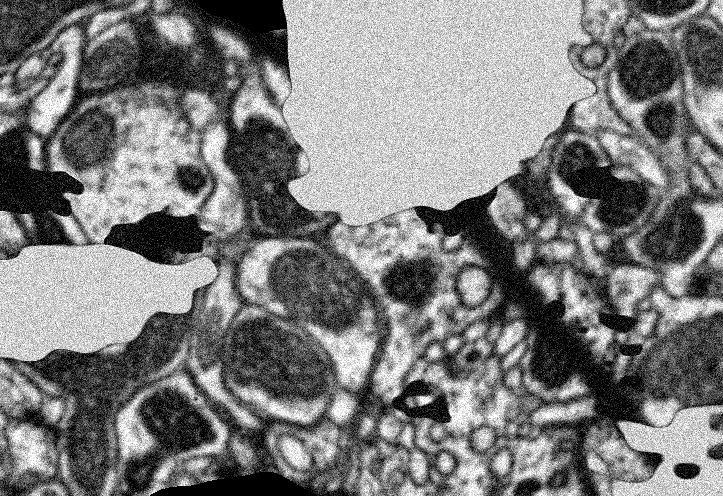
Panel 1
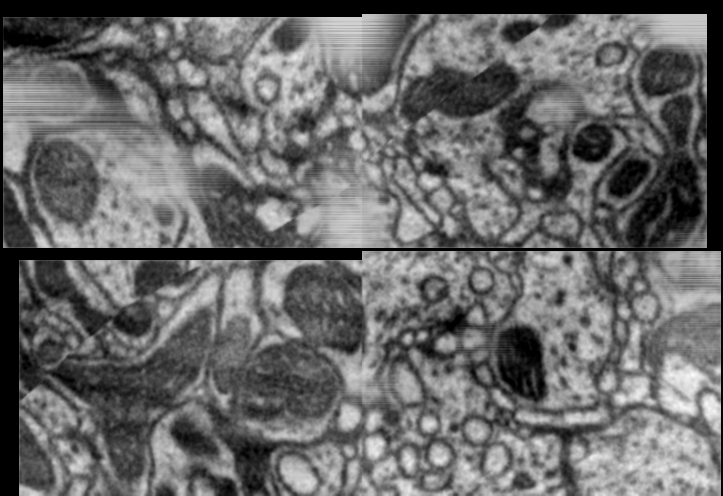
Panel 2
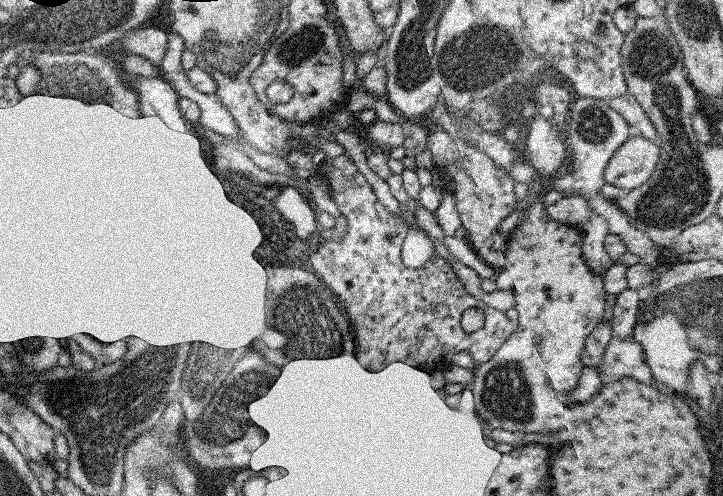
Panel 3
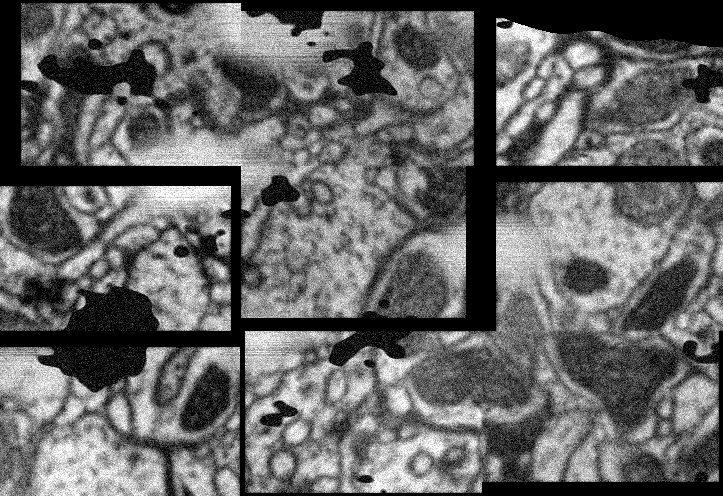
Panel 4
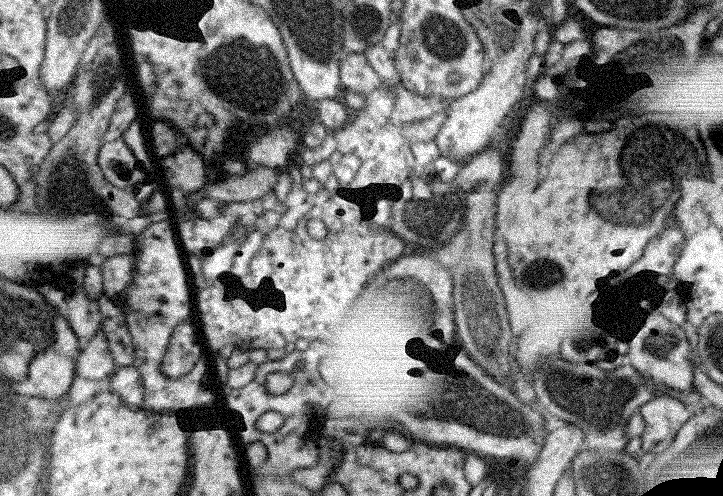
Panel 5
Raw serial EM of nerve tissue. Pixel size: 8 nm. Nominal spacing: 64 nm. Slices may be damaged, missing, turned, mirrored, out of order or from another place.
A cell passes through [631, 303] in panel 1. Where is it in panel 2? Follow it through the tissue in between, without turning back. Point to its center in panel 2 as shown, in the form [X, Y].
[625, 264]

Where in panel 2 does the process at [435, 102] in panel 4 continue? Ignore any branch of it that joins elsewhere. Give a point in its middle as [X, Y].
[292, 48]

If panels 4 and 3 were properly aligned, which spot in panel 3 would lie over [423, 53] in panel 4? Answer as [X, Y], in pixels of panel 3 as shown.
[286, 55]

